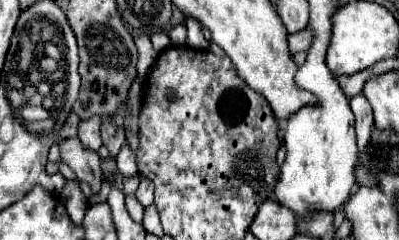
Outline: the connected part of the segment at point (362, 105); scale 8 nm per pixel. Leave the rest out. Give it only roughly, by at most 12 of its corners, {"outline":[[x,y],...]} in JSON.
{"outline":[[363,95],[349,99],[355,115],[357,145],[369,145],[373,129],[373,111]]}

